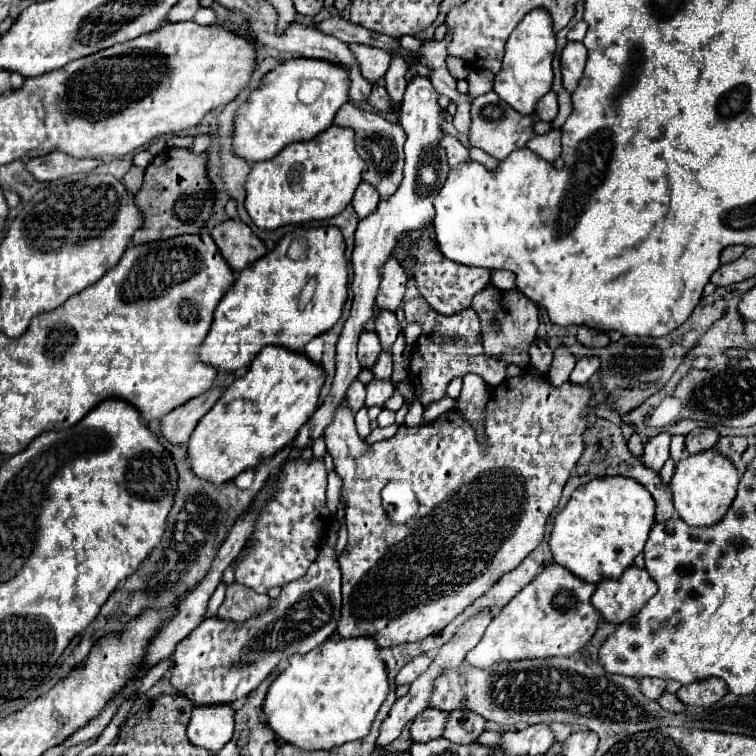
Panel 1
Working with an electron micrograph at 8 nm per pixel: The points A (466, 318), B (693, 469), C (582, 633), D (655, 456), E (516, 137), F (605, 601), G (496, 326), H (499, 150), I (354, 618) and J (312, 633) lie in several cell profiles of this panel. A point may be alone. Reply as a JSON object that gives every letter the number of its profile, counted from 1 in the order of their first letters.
{"A":1,"B":2,"C":3,"D":4,"E":5,"F":6,"G":7,"H":5,"I":8,"J":9}

